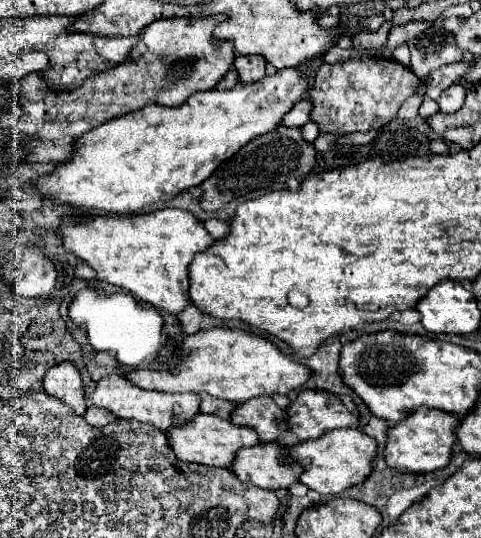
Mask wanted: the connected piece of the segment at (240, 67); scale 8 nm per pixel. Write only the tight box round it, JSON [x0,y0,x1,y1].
[233,55,265,83]

